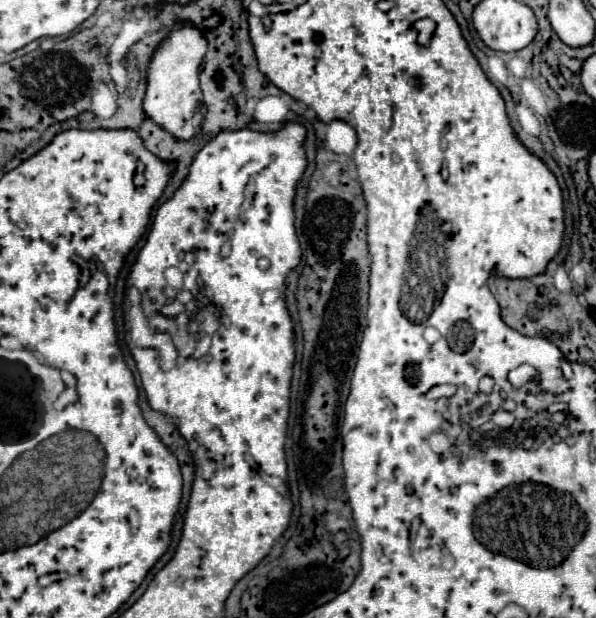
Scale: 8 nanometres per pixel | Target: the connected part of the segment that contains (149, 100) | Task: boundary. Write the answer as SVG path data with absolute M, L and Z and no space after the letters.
M184 24L180 30L174 30L154 52L148 68L148 88L144 98L144 112L148 118L154 118L166 132L176 140L192 140L204 122L202 114L202 90L198 82L198 68L207 51L207 42L196 28Z

